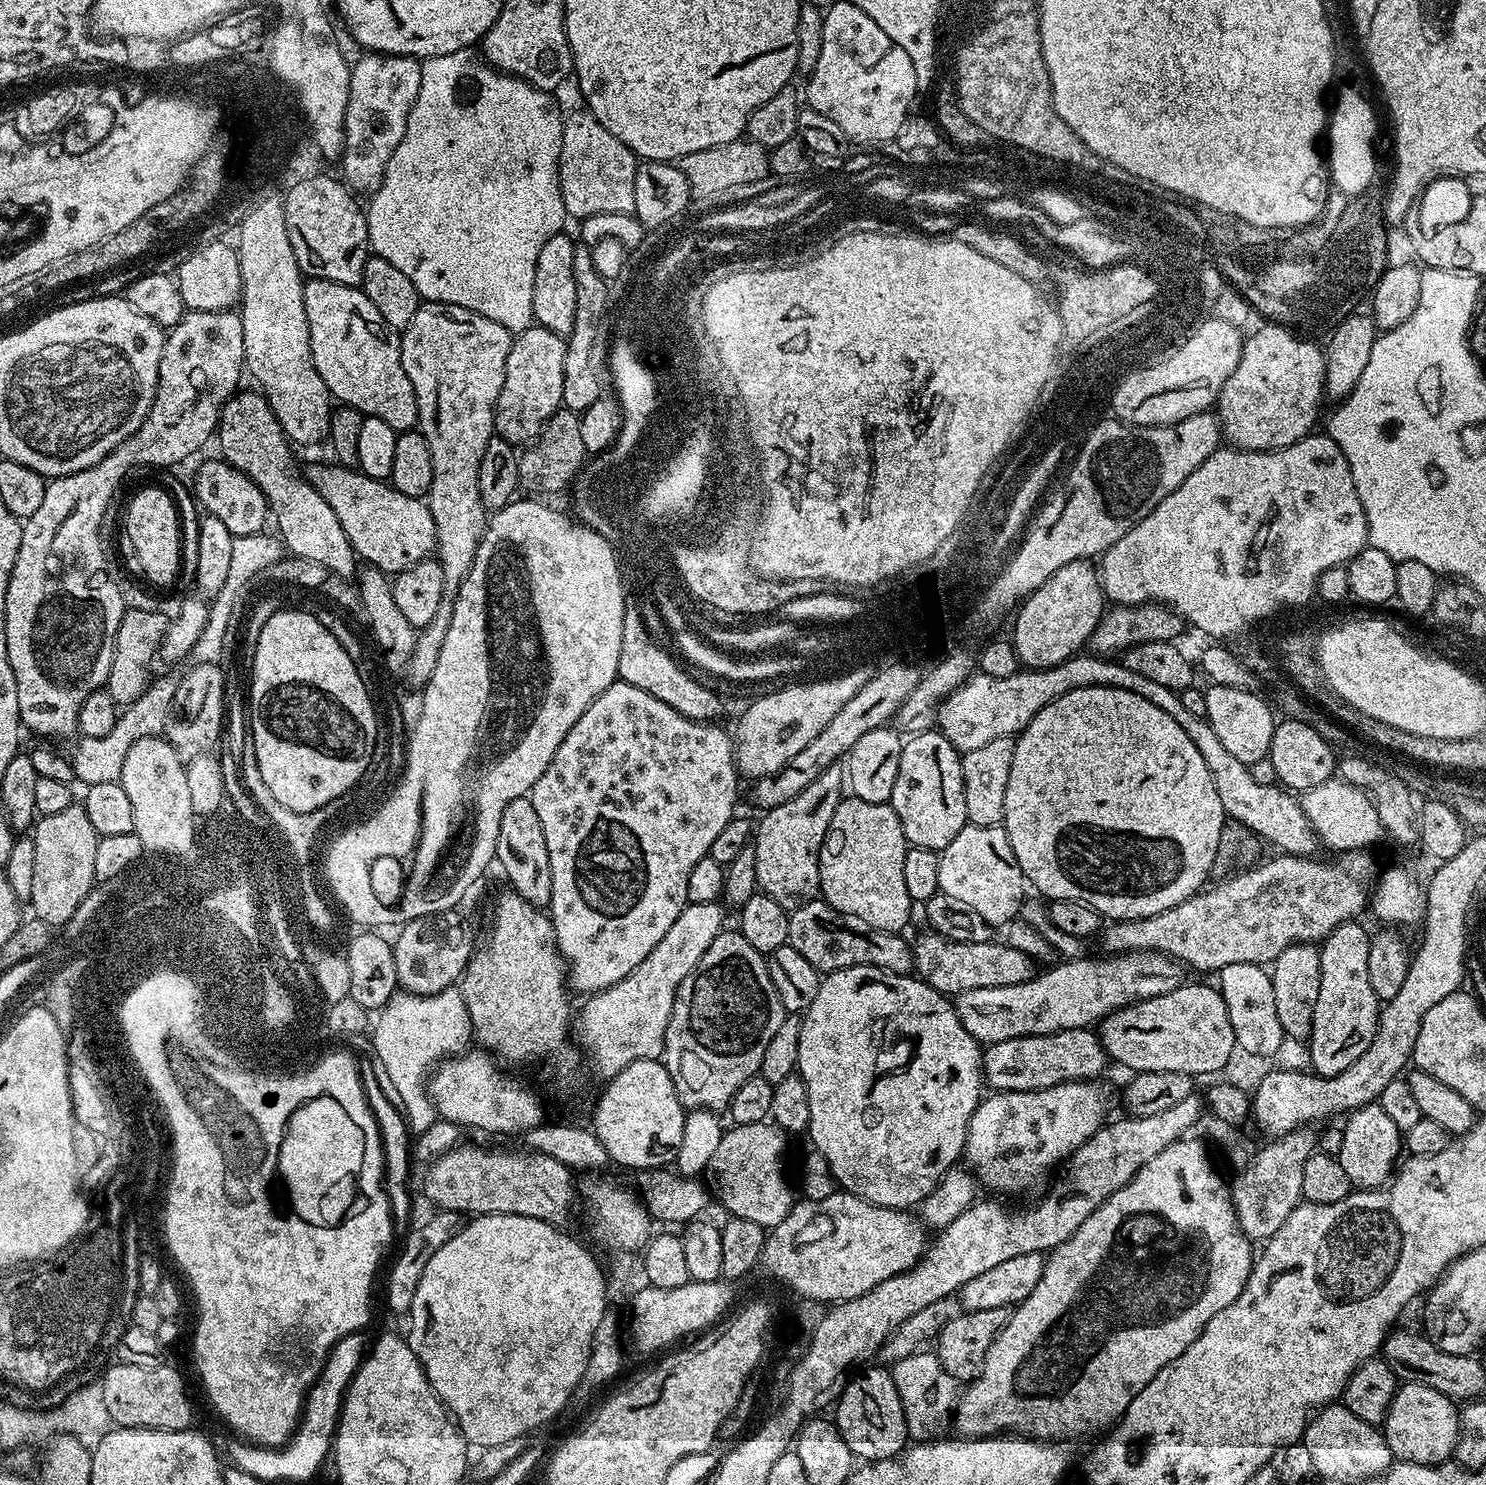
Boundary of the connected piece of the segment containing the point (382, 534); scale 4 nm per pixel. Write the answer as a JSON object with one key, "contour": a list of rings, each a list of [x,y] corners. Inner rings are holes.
{"contour":[[[335,462],[312,464],[306,468],[306,475],[308,483],[326,498],[330,510],[338,514],[342,530],[346,530],[352,548],[365,565],[379,568],[385,574],[395,574],[436,552],[434,518],[421,497],[402,494],[391,483],[370,478],[356,468],[341,468]]]}

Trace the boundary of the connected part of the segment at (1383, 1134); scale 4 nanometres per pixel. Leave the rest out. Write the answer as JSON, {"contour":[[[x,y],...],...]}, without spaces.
{"contour":[[[1377,1102],[1355,1108],[1352,1112],[1347,1113],[1342,1129],[1342,1152],[1338,1159],[1342,1170],[1346,1170],[1346,1178],[1350,1178],[1352,1185],[1360,1190],[1385,1187],[1391,1181],[1394,1169],[1402,1156],[1400,1128],[1394,1126],[1394,1121],[1388,1117],[1386,1110],[1382,1110],[1382,1106]]]}

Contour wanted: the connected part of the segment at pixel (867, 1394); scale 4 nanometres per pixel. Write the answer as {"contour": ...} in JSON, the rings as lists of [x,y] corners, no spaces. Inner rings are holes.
{"contour":[[[887,1367],[858,1372],[843,1385],[835,1401],[835,1426],[842,1434],[846,1446],[850,1446],[853,1457],[860,1459],[861,1456],[864,1462],[891,1460],[904,1451],[910,1440],[902,1398],[898,1398],[898,1386],[894,1386],[894,1378]]]}

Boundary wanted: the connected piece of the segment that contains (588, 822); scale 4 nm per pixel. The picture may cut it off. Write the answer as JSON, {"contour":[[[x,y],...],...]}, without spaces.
{"contour":[[[623,682],[610,685],[605,692],[598,694],[594,702],[574,722],[570,734],[562,738],[562,746],[554,754],[550,766],[546,766],[546,774],[538,778],[532,788],[530,798],[534,802],[534,810],[538,810],[538,818],[542,822],[542,834],[546,834],[546,850],[550,854],[550,886],[552,887],[552,903],[550,919],[556,935],[556,945],[560,956],[564,959],[566,983],[573,993],[595,994],[617,984],[626,978],[662,942],[666,930],[674,926],[674,918],[682,914],[688,904],[686,882],[690,882],[690,870],[694,870],[694,862],[711,853],[714,838],[726,830],[726,826],[734,819],[732,812],[736,808],[736,753],[734,740],[720,729],[716,722],[691,720],[678,710],[666,706],[666,702],[658,702],[654,694],[646,694],[646,690],[638,690],[638,686],[630,686]]]}

